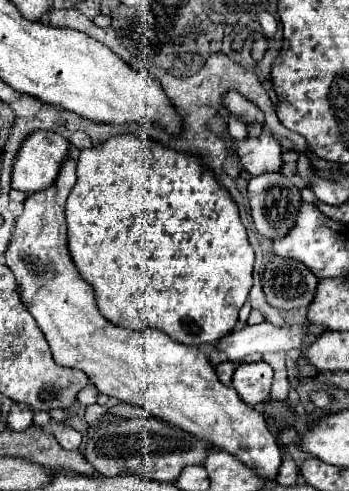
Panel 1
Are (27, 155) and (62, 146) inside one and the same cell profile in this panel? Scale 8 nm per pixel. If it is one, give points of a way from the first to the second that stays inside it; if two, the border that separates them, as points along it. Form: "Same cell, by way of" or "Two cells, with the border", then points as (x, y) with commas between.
Same cell, by way of (45, 154)

